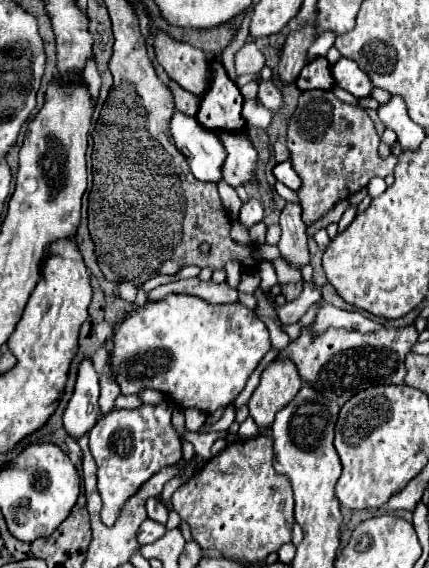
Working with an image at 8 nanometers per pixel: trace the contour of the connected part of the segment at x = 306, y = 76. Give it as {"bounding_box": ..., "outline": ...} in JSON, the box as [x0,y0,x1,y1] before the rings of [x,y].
{"bounding_box":[296,57,334,91],"outline":[[[318,57],[316,61],[310,61],[300,77],[296,79],[296,87],[300,91],[310,91],[310,89],[324,89],[330,91],[334,87],[334,77],[330,73],[330,63],[324,57]]]}

